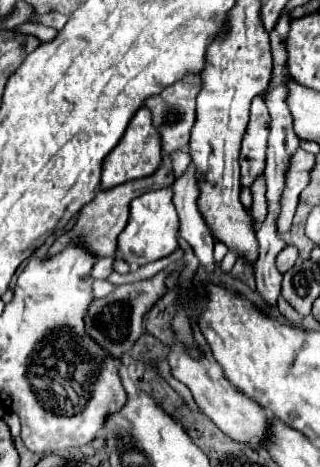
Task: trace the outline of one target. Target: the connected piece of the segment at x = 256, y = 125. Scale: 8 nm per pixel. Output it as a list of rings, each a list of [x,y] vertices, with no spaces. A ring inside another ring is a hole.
[[[260,96],[252,100],[250,122],[242,138],[240,148],[240,168],[242,168],[242,186],[250,186],[258,174],[264,170],[266,158],[266,138],[268,138],[270,116],[266,104]]]

